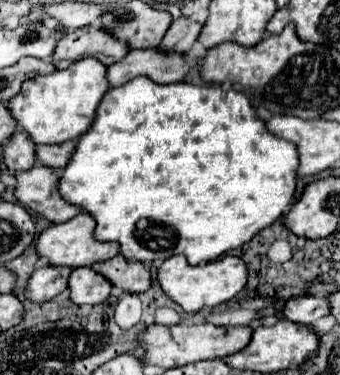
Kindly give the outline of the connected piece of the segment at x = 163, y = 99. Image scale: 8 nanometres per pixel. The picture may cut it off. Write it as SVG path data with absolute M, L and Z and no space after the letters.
M138 76L124 86L110 88L108 94L102 98L96 120L92 128L78 138L76 152L70 158L70 164L64 168L60 178L60 194L70 204L80 206L84 212L90 212L96 218L96 230L94 236L98 240L114 240L120 244L120 254L126 256L130 262L154 262L154 260L166 260L174 254L184 254L192 266L210 262L220 258L222 254L250 242L258 232L272 226L280 216L284 216L290 206L296 200L296 184L298 184L298 148L294 142L286 142L274 134L268 132L266 122L256 114L256 108L250 104L250 98L234 88L222 88L218 84L210 86L194 86L188 82L176 82L176 84L156 84L154 80L146 76Z

